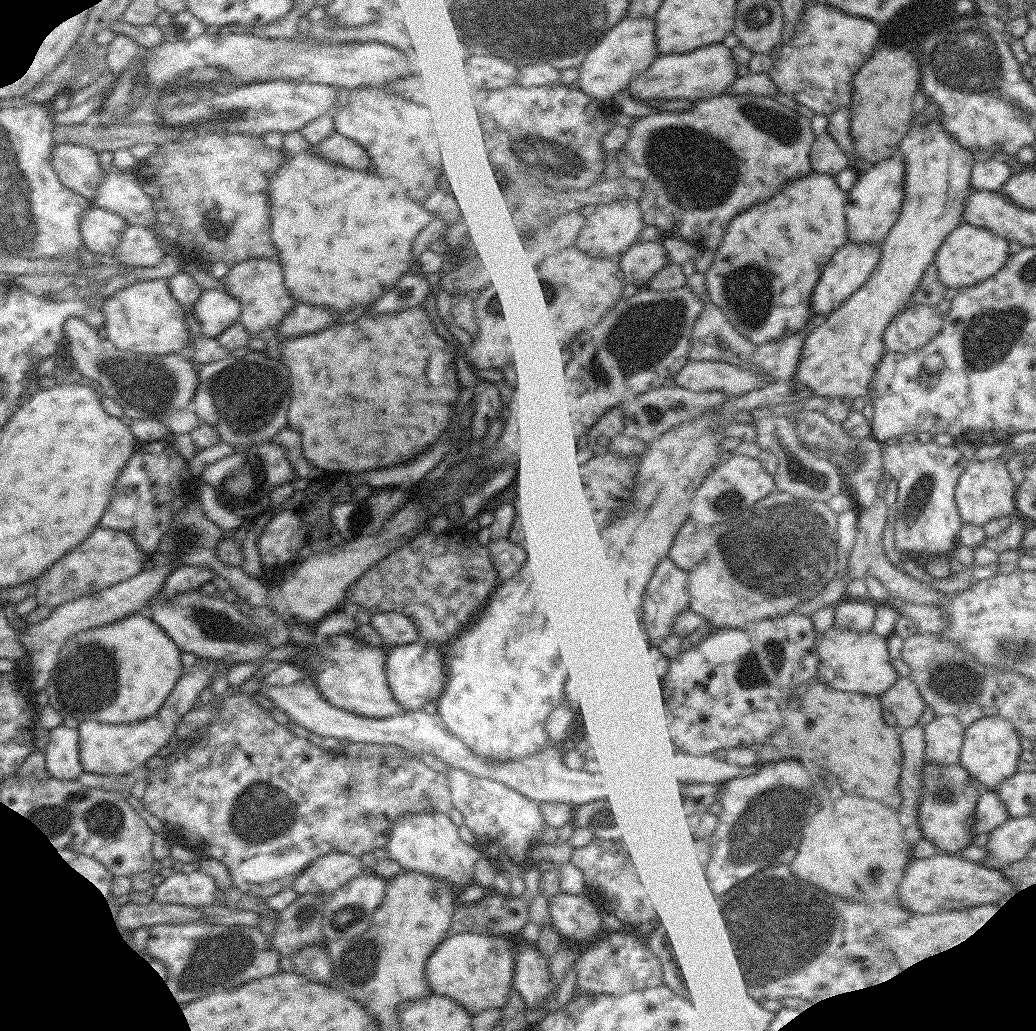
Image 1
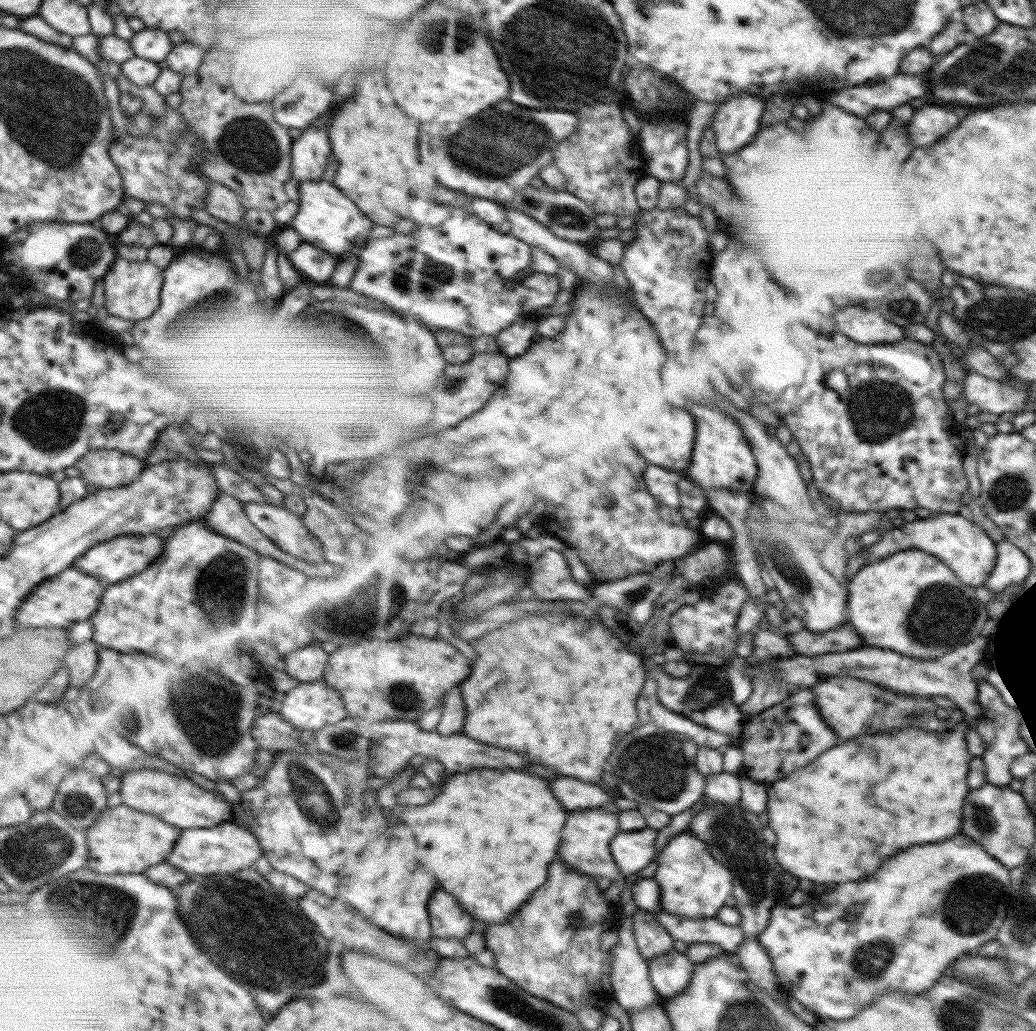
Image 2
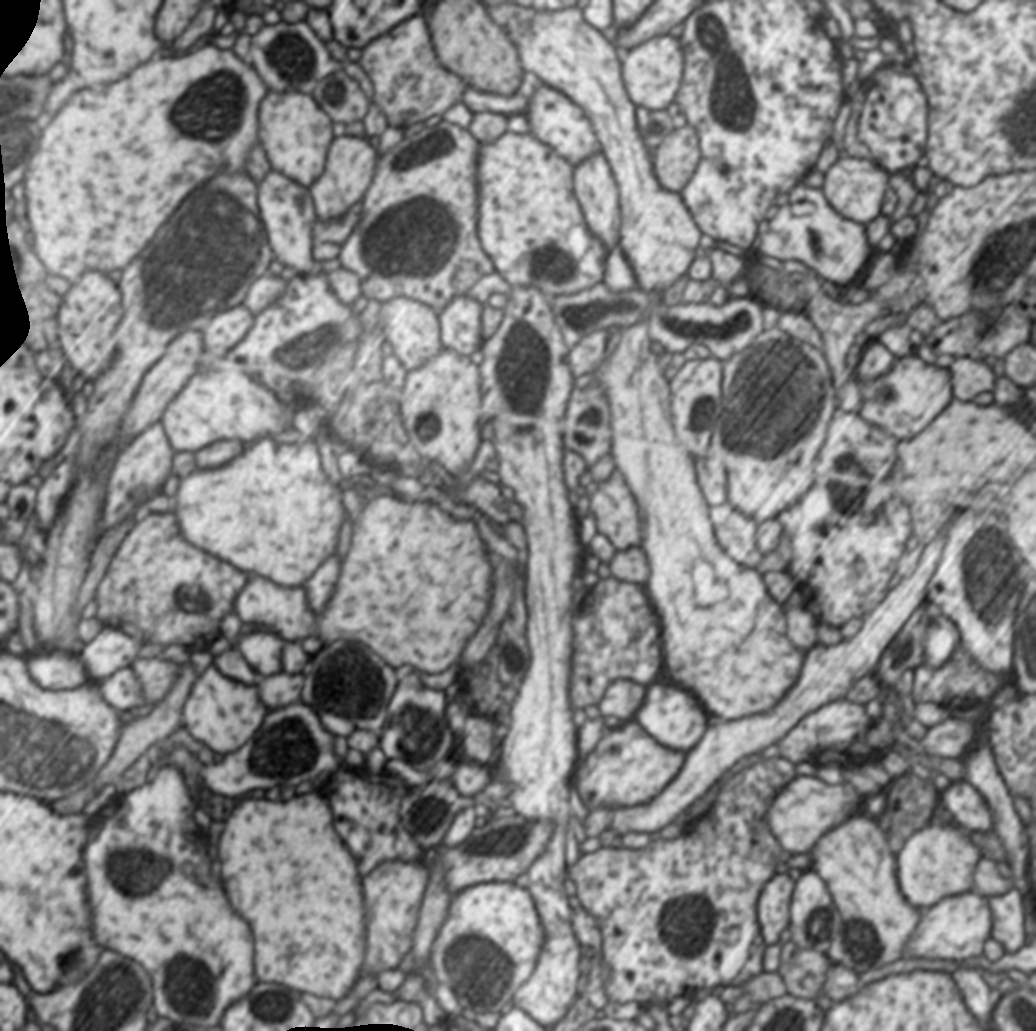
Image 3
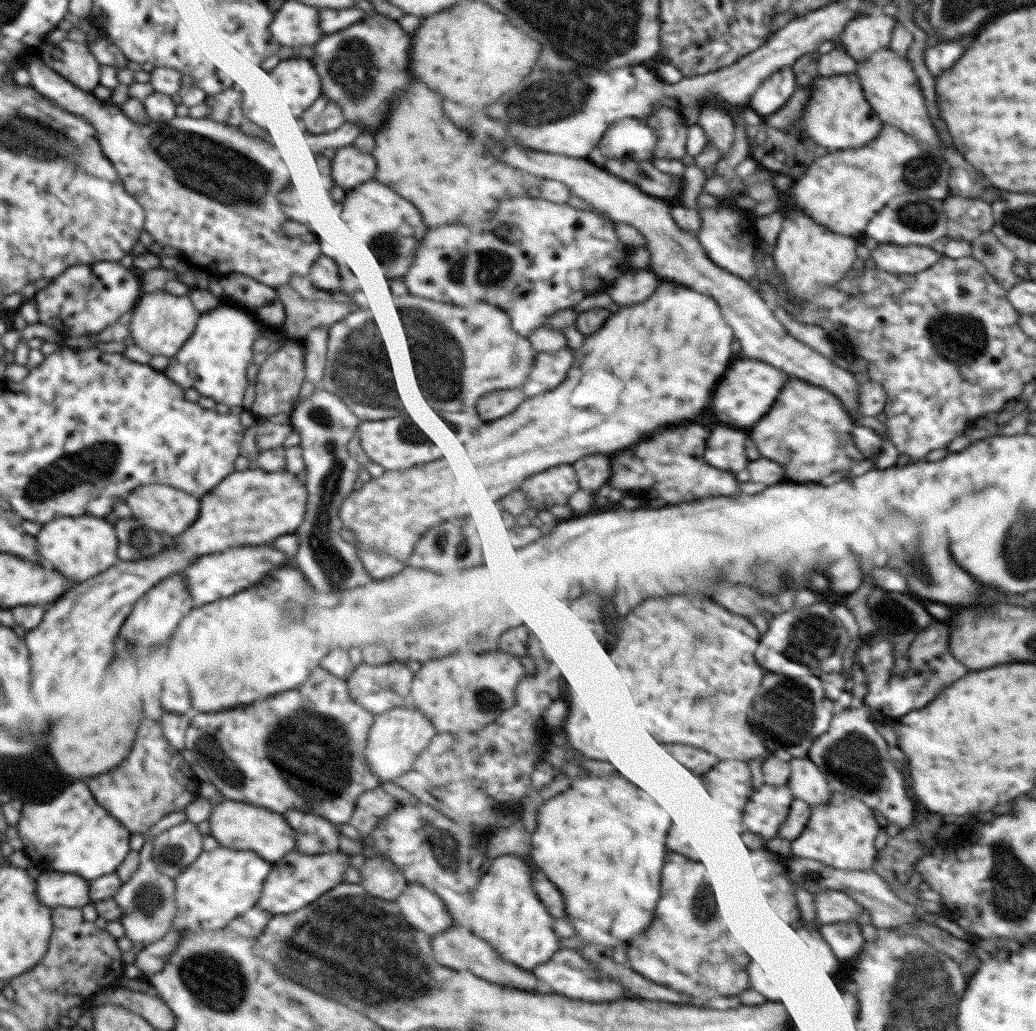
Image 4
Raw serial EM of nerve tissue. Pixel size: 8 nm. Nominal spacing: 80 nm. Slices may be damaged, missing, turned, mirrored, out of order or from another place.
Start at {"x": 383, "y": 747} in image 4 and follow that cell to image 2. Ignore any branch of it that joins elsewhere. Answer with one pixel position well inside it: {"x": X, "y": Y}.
{"x": 310, "y": 706}

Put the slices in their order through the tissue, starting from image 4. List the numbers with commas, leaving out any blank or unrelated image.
4, 3, 1, 2

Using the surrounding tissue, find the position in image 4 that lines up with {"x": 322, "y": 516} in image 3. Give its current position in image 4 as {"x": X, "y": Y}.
{"x": 595, "y": 789}

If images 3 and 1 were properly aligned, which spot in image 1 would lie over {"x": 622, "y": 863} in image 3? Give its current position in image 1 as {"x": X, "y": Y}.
{"x": 263, "y": 724}

